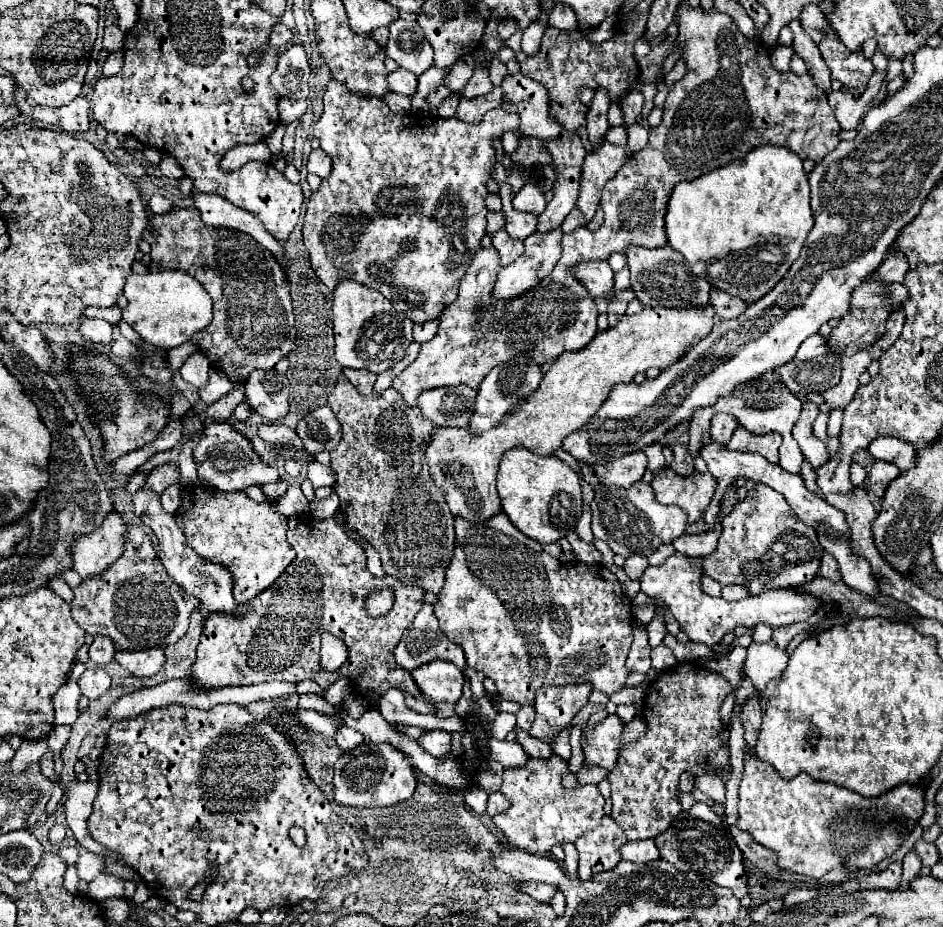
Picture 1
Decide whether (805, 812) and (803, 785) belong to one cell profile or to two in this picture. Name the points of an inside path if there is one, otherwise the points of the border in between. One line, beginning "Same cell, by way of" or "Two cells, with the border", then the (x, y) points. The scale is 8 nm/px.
Same cell, by way of (808, 799)

